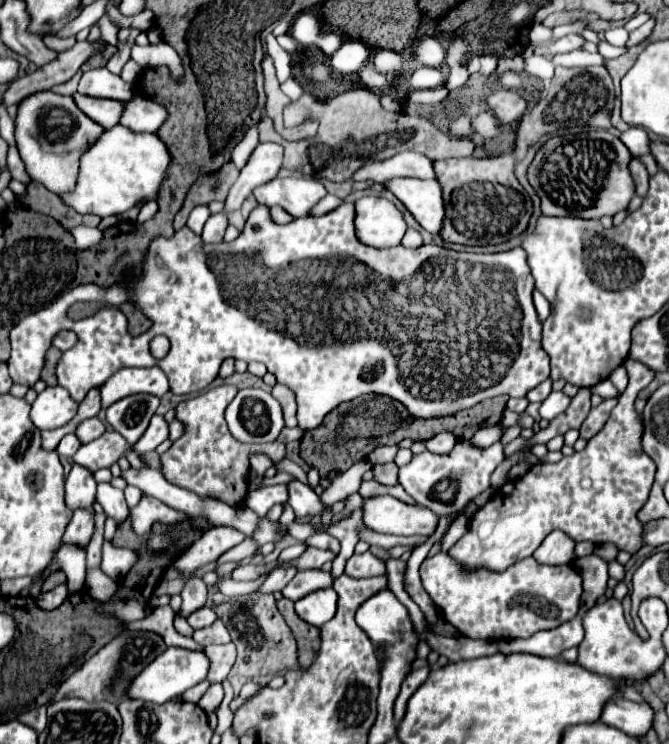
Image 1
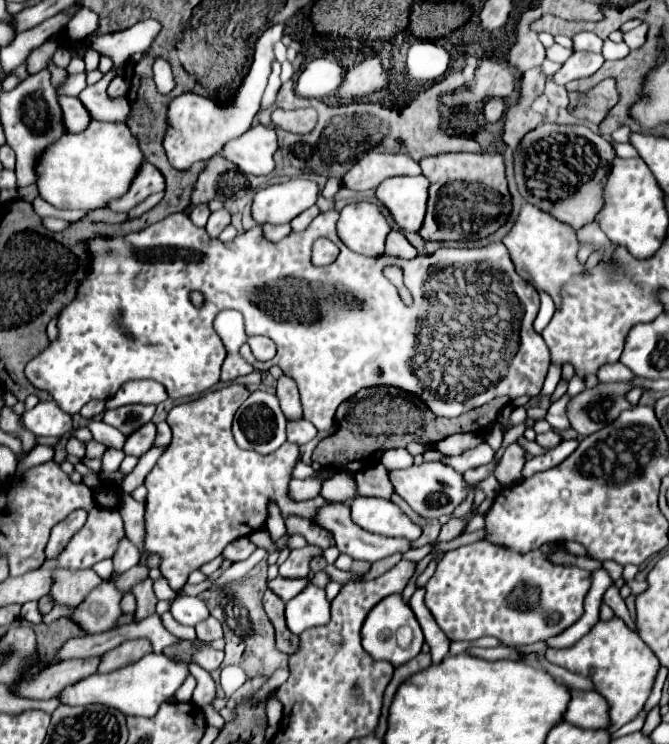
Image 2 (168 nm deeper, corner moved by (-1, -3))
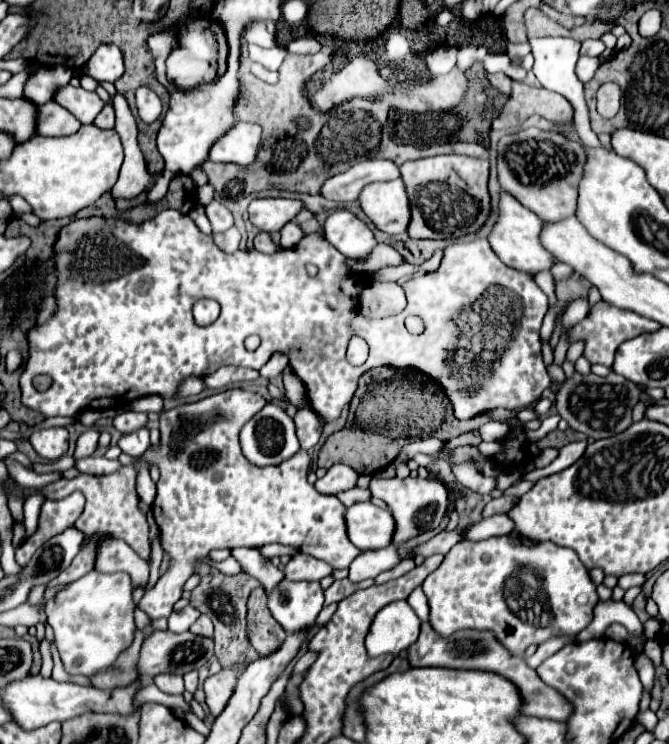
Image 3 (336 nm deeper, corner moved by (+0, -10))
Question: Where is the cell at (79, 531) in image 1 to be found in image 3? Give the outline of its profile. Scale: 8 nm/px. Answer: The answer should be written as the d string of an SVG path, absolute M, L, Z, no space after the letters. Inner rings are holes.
M107 538L97 550L95 570L99 572L127 572L135 588L147 588L149 564L141 560L129 546L121 540Z

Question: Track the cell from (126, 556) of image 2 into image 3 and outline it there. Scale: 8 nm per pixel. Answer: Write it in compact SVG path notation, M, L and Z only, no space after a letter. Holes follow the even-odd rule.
M93 570L79 580L65 584L55 598L47 600L47 624L55 632L55 646L61 654L65 672L93 676L111 668L117 656L125 652L135 638L137 626L133 610L133 586L125 572L103 574Z

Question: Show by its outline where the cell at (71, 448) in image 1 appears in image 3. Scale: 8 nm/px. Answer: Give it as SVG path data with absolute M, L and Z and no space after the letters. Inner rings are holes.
M95 428L83 432L83 434L79 436L79 440L77 440L75 458L87 458L87 456L91 456L91 454L97 450L97 446L99 446L99 434L101 434L101 432L95 430Z

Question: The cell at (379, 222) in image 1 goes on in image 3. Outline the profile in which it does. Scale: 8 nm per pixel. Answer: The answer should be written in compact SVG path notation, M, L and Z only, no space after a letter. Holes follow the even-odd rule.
M335 210L333 214L329 214L329 218L323 224L323 232L325 238L331 244L335 244L335 248L343 256L355 260L365 258L377 244L367 224L361 222L357 216L353 216L349 210Z

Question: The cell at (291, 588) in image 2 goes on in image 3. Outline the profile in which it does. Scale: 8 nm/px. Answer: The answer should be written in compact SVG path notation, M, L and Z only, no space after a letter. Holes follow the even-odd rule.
M233 548L231 556L241 564L241 570L257 578L267 592L273 590L285 578L283 572L267 558L263 558L257 548Z

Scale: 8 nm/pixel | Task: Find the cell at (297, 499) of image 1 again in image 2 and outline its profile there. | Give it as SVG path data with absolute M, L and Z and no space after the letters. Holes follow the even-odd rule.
M330 501L330 503L322 505L322 507L318 507L316 513L314 513L314 517L312 517L312 521L314 521L318 527L322 527L322 529L326 529L326 531L330 531L330 533L334 535L336 547L338 547L340 553L348 553L348 555L354 557L354 559L362 559L362 561L372 563L372 561L384 559L384 557L388 557L388 555L392 555L392 553L396 553L396 551L402 551L402 553L404 553L404 551L410 549L410 541L406 541L406 539L382 537L382 535L368 533L368 531L360 529L356 523L352 523L352 519L350 519L350 509L348 509L348 505L342 503L342 501Z

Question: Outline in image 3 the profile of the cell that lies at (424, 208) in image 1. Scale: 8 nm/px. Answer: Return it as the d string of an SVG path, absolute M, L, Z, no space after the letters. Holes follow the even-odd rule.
M403 180L369 184L359 194L359 206L365 216L387 234L405 234L411 218Z

